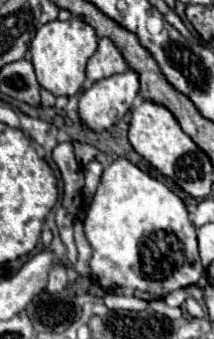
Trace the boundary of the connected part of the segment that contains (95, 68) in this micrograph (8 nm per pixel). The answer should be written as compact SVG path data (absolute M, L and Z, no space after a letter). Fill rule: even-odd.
M99 39L99 47L87 63L87 79L95 83L99 79L105 79L117 73L125 73L127 69L129 67L123 55L117 51L117 47L109 39Z

